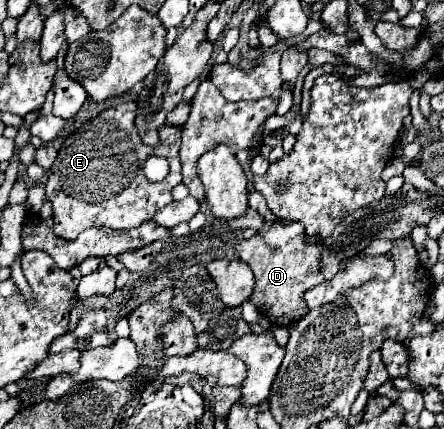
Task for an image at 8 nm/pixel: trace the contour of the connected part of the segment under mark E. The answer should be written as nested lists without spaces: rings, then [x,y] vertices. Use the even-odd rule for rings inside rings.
[[[128,100],[100,112],[64,140],[46,180],[46,198],[54,206],[56,236],[76,240],[80,232],[92,226],[112,226],[114,230],[136,228],[172,202],[170,190],[182,182],[178,156],[182,128],[162,124],[158,128],[158,146],[146,146],[140,140],[134,120],[136,102]],[[150,156],[164,156],[170,162],[170,172],[162,182],[154,184],[142,172]],[[86,200],[96,200],[96,204]]]

